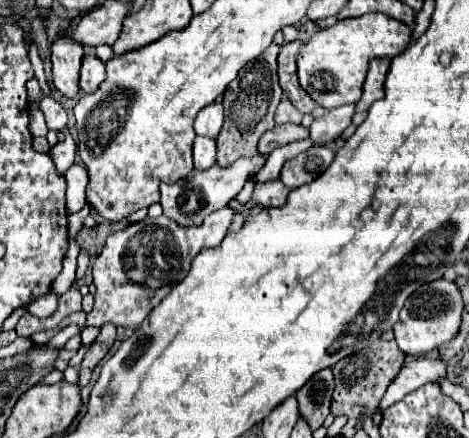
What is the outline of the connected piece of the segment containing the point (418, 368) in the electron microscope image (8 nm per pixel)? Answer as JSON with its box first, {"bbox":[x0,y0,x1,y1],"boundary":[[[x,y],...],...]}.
{"bbox":[379,358,445,410],"boundary":[[[429,358],[411,360],[407,364],[403,364],[399,376],[393,380],[389,390],[385,392],[379,408],[385,410],[393,402],[403,400],[403,396],[417,390],[419,386],[423,386],[427,382],[437,382],[441,378],[445,378],[445,364],[441,360],[429,360]]]}

